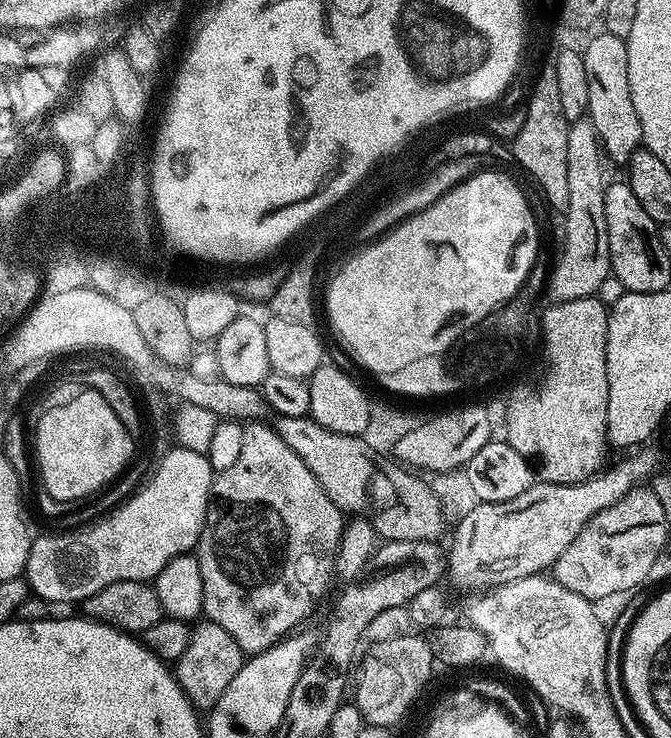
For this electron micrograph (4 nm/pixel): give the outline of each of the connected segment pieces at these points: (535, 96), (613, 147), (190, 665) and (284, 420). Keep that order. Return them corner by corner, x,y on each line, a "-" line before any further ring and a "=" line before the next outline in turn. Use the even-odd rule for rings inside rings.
535,83
530,88
531,96
528,108
523,109
524,121
522,130
518,130
516,139
511,141
510,148
516,155
516,160
532,175
532,180
544,191
551,211
567,212
570,206
570,190
566,186
570,181
566,179
566,142
568,141
567,118
558,118
558,100
562,98
546,98
542,86
=
603,30
597,32
597,36
590,37
588,45
582,48
584,65
586,66
586,82
590,86
590,102
588,103
587,119
592,121
594,130
598,134
603,155
611,163
613,160
614,163
624,166
636,155
642,144
642,126
638,122
638,110
634,110
634,98
630,98
628,42
622,36
615,36
=
209,619
203,623
197,623
192,628
190,646
186,646
186,654
175,661
174,675
197,709
210,710
218,698
222,698
222,690
230,686
234,674
242,670
246,653
238,646
238,642
234,642
234,638
230,638
230,634
226,634
226,630
222,630
222,626
=
311,415
298,418
282,416
275,421
274,427
282,442
286,442
286,446
290,446
290,450
294,450
294,454
298,454
302,462
306,462
306,470
310,470
310,474
318,478
322,490
326,490
334,506
338,506
345,514
356,512
359,508
368,508
368,487
374,458
378,452
376,448
372,449
367,444
364,436
338,434
334,430
326,430
326,426
312,419

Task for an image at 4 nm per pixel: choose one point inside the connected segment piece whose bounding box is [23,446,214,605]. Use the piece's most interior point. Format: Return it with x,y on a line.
163,519

